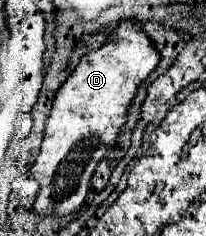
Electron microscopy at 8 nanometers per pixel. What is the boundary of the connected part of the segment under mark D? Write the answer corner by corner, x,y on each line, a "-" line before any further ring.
130,20
120,22
104,46
80,60
56,94
46,122
42,150
32,166
32,178
40,184
40,194
34,204
36,214
68,216
82,206
90,192
90,180
98,162
108,156
108,146
112,148
116,144
140,84
156,70
158,62
160,54
154,48
154,42
144,34
138,22

